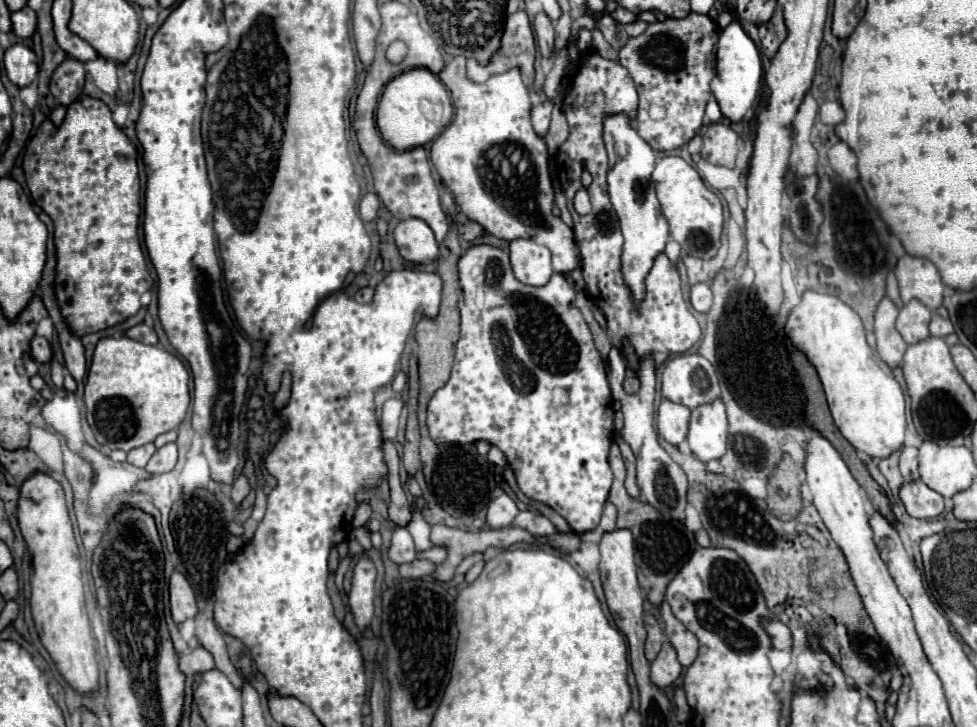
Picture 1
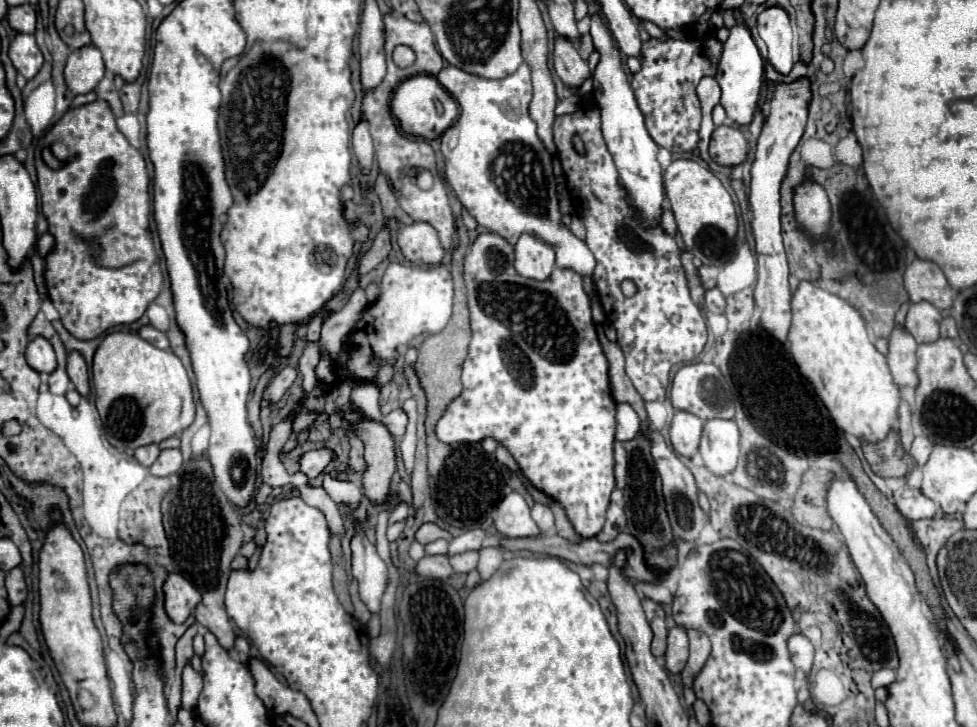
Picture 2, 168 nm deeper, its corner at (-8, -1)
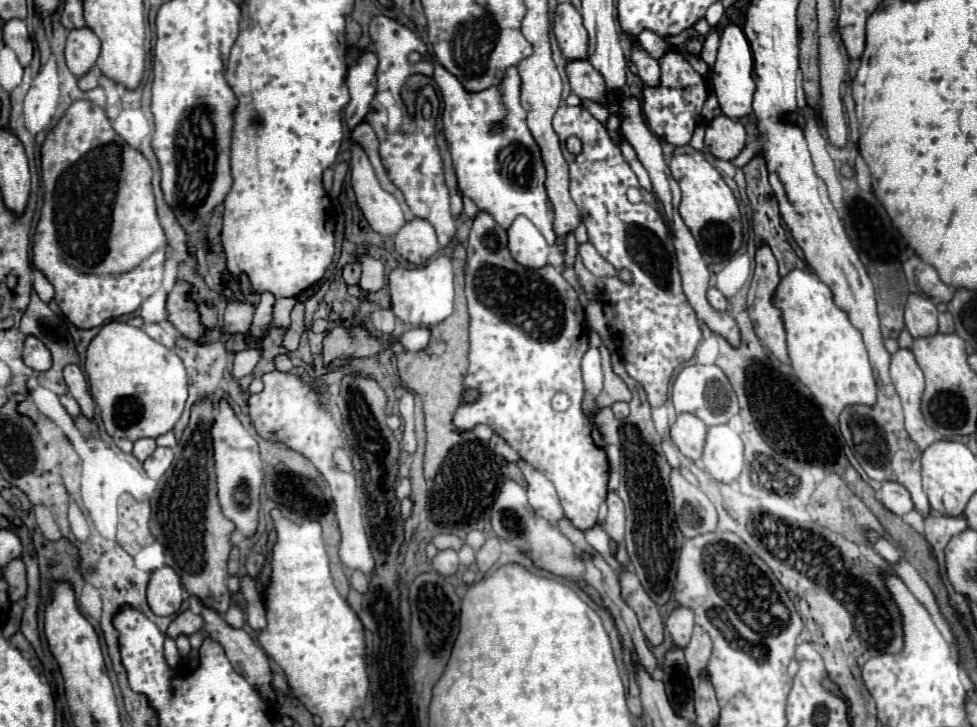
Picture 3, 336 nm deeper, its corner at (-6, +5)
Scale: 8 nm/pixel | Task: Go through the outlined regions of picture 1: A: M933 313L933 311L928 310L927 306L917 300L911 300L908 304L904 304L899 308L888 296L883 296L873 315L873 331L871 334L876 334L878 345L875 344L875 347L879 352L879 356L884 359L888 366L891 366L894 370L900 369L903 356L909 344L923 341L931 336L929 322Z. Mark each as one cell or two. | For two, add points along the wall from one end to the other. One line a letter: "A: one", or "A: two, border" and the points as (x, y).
A: two, border (899, 308), (894, 322), (895, 327), (899, 335), (908, 344)

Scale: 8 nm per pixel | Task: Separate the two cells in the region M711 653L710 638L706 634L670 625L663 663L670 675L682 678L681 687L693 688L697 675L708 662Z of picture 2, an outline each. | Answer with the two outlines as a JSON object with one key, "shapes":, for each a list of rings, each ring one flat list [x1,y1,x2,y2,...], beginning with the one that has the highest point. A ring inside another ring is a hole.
{"shapes":[[[670,625,667,633,667,648,663,663,670,675,679,676,686,667,689,658,689,638,687,629,681,626]],[[687,629,689,638,689,658,686,667,681,671,679,679,682,678,681,687,693,688,693,682,697,675,708,662,711,653,710,638,706,634]]]}

